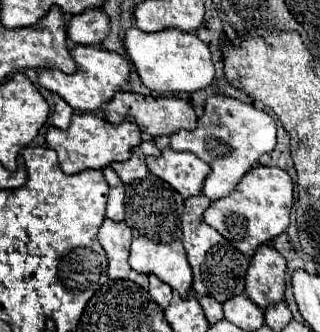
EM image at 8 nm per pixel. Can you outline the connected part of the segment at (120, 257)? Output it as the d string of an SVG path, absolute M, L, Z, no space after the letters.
M105 219L97 239L101 241L109 259L109 269L107 269L109 279L129 279L141 285L143 289L149 287L149 279L133 271L127 263L129 249L131 249L131 229L125 223L115 223L111 219Z

